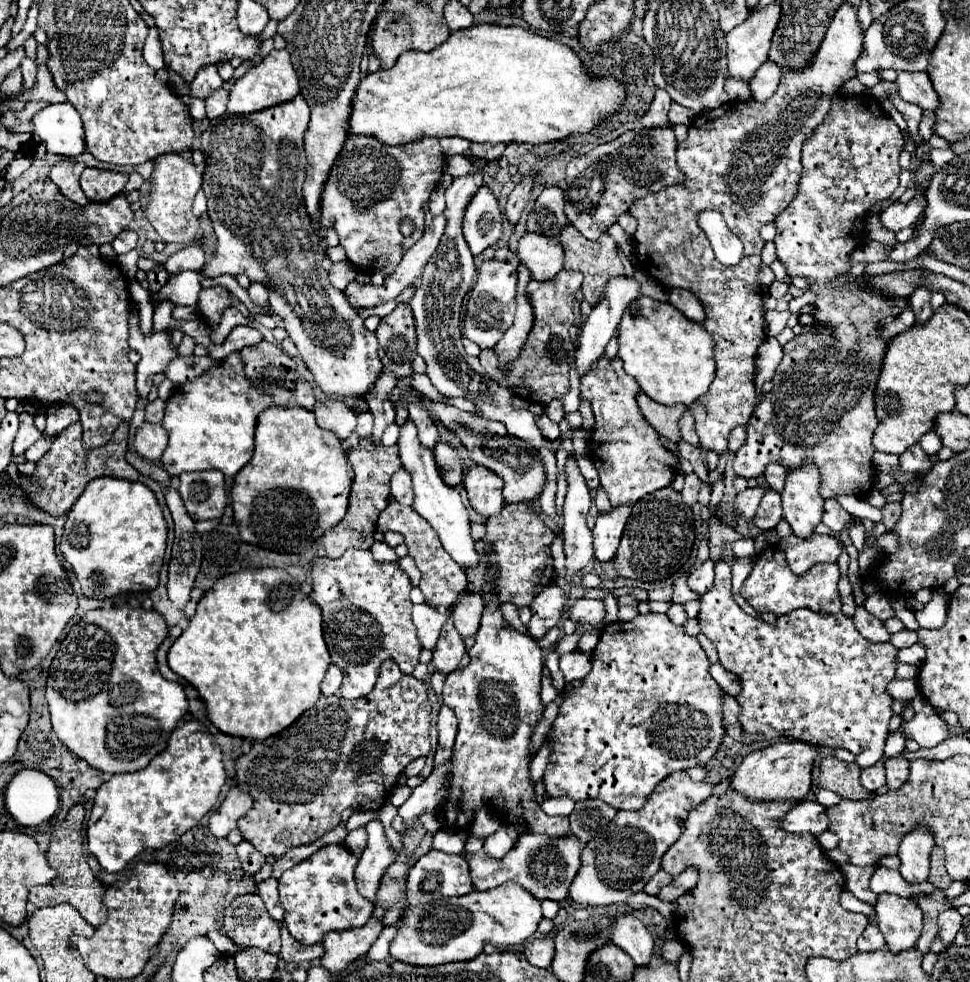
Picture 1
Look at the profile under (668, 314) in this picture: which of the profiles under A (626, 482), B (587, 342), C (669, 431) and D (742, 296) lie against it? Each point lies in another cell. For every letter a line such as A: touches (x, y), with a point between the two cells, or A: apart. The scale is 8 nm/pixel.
A: touches (628, 373)
B: touches (623, 312)
C: touches (662, 403)
D: touches (714, 363)

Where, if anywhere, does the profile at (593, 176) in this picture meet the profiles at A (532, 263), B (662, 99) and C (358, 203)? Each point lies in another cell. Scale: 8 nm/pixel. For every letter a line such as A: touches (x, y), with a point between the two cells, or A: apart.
A: apart
B: touches (653, 127)
C: apart

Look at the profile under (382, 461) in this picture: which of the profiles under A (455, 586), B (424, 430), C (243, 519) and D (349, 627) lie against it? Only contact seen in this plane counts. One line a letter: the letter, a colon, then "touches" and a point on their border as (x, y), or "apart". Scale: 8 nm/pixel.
A: touches (381, 512)
B: apart
C: touches (349, 494)
D: touches (345, 550)

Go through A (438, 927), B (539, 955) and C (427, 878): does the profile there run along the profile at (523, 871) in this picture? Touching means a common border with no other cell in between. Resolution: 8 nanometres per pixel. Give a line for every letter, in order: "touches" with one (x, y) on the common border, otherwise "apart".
A: touches (510, 881)
B: apart
C: touches (469, 871)

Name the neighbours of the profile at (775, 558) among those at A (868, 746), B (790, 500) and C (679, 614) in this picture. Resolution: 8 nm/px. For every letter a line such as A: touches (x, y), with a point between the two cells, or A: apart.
A: touches (811, 609)
B: apart
C: apart

